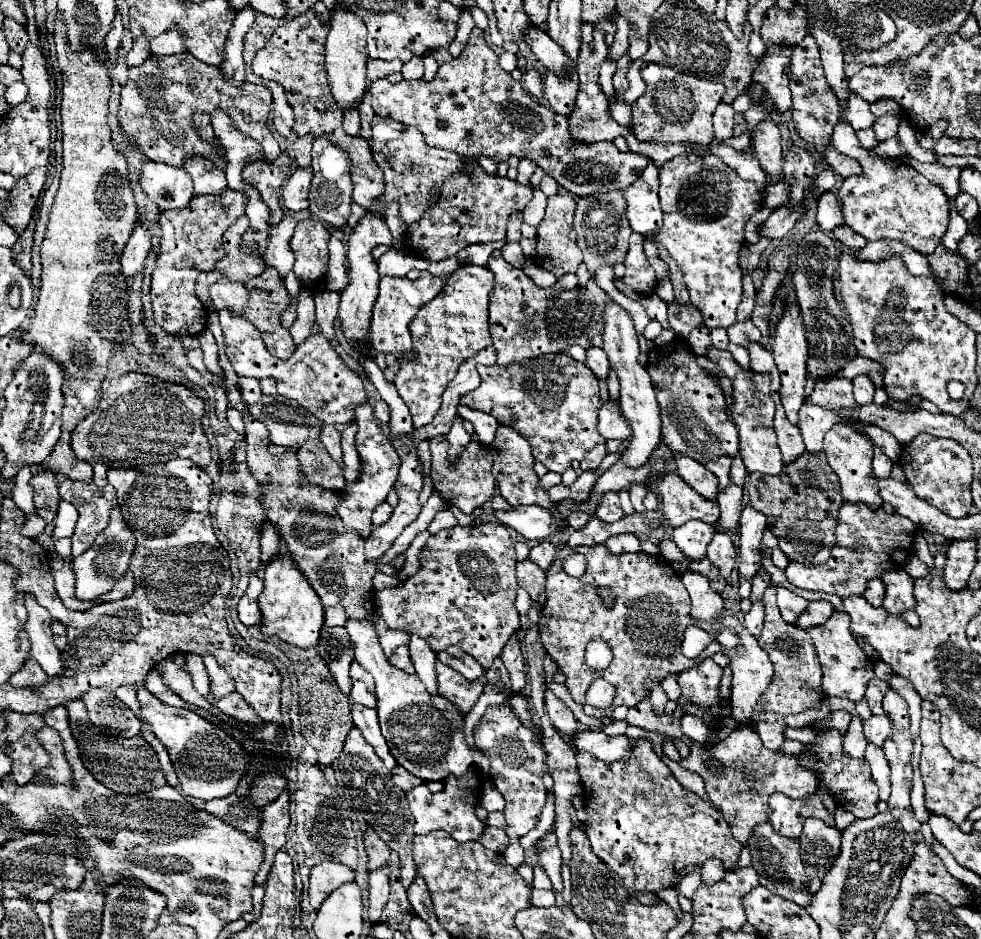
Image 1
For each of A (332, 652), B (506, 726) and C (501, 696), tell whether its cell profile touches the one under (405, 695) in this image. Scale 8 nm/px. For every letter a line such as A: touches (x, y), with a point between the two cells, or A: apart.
A: touches (351, 641)
B: touches (486, 756)
C: touches (464, 725)

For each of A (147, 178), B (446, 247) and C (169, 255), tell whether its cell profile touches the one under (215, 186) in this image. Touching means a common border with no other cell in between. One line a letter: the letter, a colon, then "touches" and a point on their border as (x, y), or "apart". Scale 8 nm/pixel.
A: touches (191, 179)
B: apart
C: touches (212, 194)

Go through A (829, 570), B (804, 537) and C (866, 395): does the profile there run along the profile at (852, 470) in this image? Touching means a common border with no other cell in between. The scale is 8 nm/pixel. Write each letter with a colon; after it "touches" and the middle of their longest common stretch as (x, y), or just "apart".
A: touches (864, 504)
B: touches (827, 462)
C: apart

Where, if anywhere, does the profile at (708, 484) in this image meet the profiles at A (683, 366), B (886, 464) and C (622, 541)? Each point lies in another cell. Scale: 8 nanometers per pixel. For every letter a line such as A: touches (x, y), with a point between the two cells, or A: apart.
A: touches (703, 465)
B: apart
C: apart

